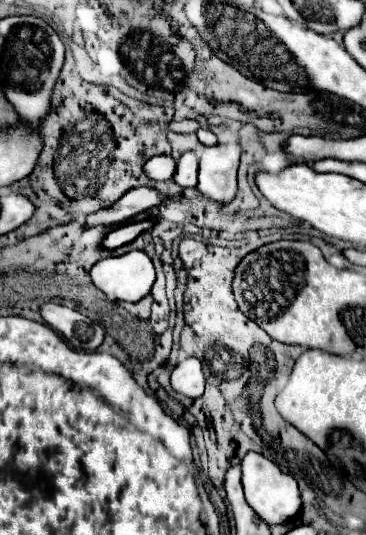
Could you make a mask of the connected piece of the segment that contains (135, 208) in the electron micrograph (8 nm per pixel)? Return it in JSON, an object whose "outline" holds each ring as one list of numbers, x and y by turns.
{"outline":[[138,187,138,189,128,191,112,207,100,209,98,213,88,215,86,217,86,225,88,227,96,227,96,225,118,225,118,223,124,223,124,221,136,217,142,211,148,211,152,207,162,205,166,199,168,199,166,195,162,195,160,191,156,191,152,187]]}

